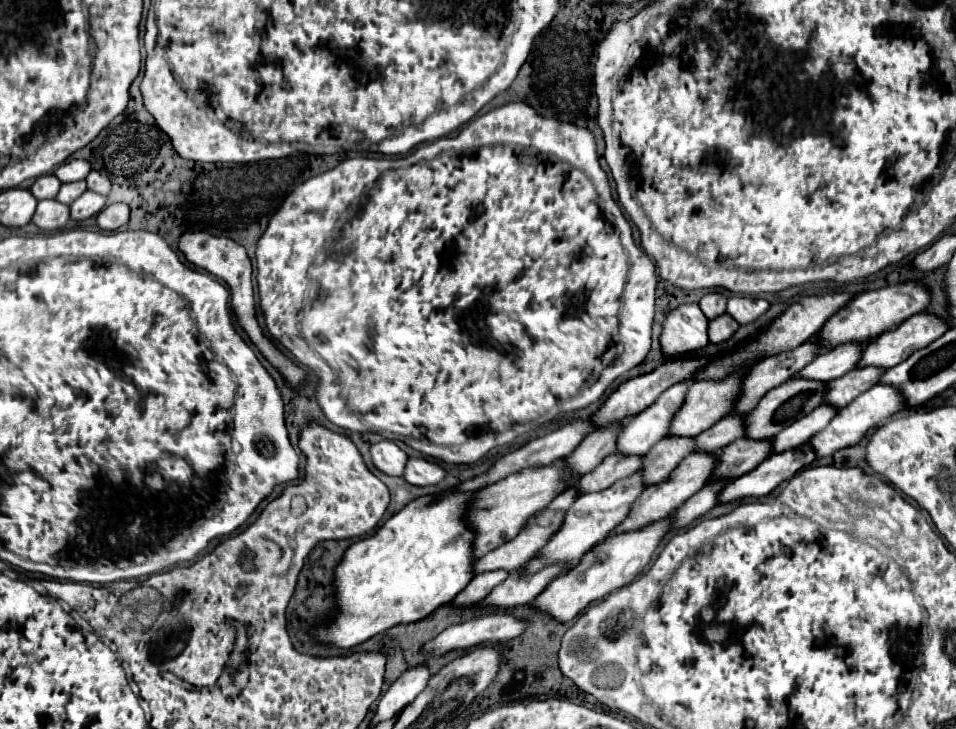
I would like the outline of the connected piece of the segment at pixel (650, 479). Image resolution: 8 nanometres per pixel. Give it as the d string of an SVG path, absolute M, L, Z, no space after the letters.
M660 440L654 444L642 458L642 482L650 486L664 480L664 476L688 456L688 444L692 444L692 440Z

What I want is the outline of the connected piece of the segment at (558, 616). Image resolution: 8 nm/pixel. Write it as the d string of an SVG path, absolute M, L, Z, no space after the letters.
M670 516L666 520L656 522L656 524L650 524L648 528L642 528L636 532L616 534L616 536L610 536L608 540L596 544L592 548L592 552L586 552L584 560L580 560L572 570L554 578L540 592L540 596L536 596L532 606L540 614L546 614L562 624L576 620L592 602L596 602L596 600L608 596L610 592L630 584L646 568L646 564L650 562L660 540L666 536L668 524L670 524Z

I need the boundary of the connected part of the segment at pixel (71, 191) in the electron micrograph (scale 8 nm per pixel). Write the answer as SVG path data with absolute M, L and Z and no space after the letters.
M84 180L82 182L72 182L72 184L62 184L56 200L58 202L64 202L66 206L70 206L84 190L86 190L86 182Z

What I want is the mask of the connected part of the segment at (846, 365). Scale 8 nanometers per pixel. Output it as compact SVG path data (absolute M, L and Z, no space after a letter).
M842 344L840 348L832 348L832 352L820 352L810 364L806 364L794 378L830 382L852 368L856 368L856 356L864 350L866 344Z

